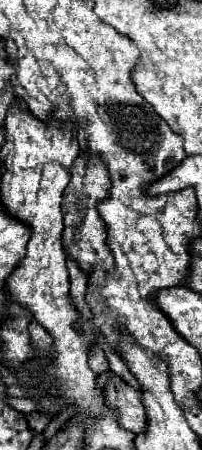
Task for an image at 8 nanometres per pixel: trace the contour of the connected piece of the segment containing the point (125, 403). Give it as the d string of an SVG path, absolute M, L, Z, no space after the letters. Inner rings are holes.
M111 375L107 379L105 393L107 393L109 405L115 407L117 415L119 415L121 427L125 427L133 433L145 431L145 421L147 421L145 407L141 403L141 393L135 387L131 387L119 375Z

